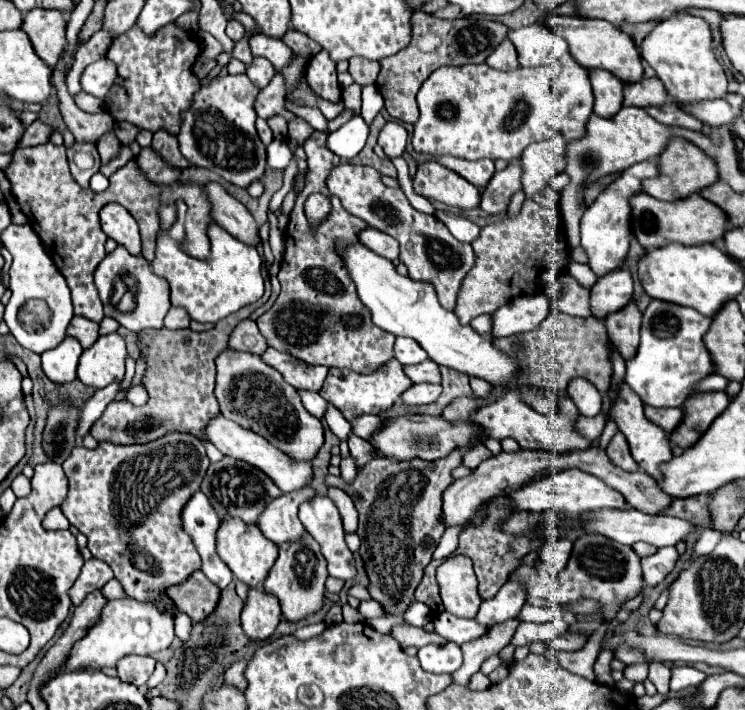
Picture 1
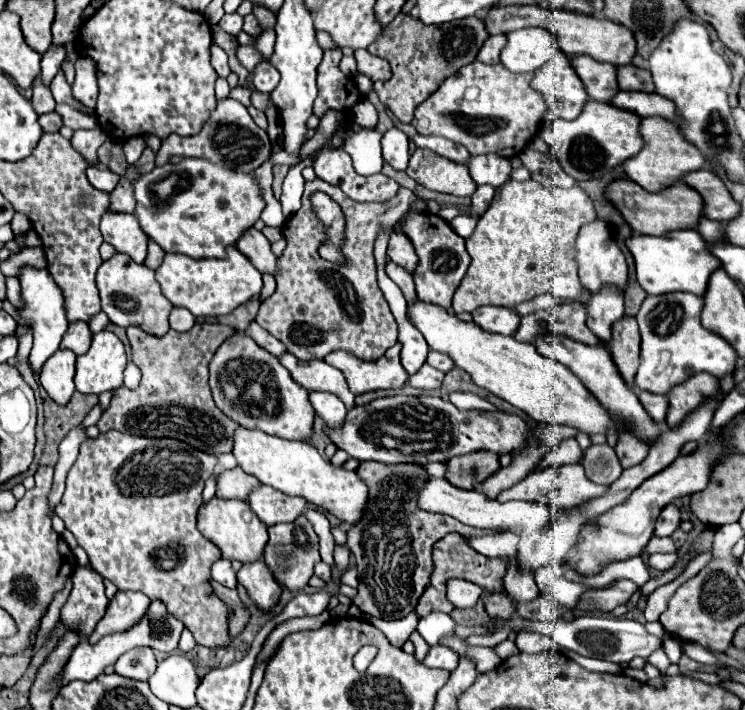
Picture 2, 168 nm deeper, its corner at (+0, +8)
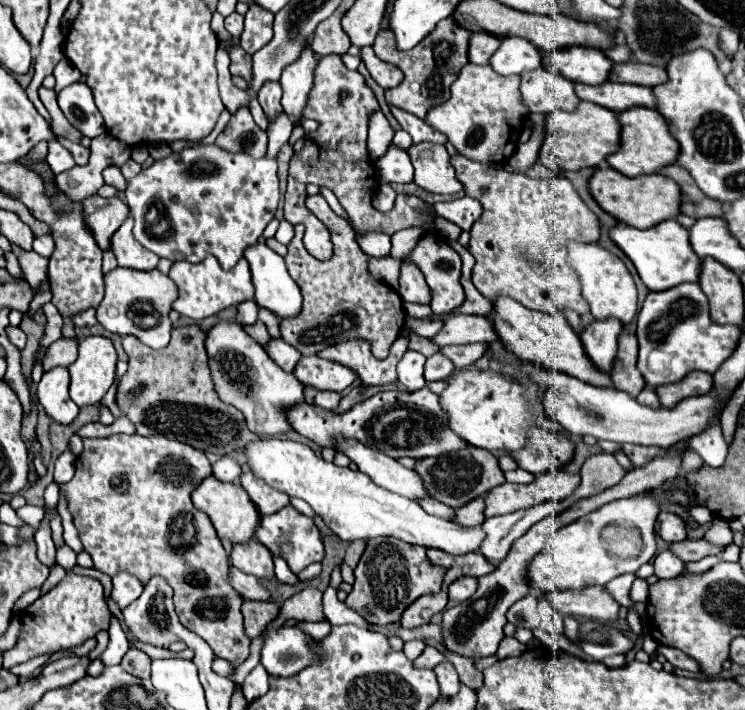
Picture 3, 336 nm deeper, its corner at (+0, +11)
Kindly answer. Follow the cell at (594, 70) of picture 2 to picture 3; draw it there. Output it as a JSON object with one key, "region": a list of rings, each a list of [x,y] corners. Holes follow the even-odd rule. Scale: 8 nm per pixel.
{"region":[[[570,47],[548,53],[544,57],[544,65],[550,71],[568,77],[574,83],[602,85],[608,81],[614,63],[600,49]]]}

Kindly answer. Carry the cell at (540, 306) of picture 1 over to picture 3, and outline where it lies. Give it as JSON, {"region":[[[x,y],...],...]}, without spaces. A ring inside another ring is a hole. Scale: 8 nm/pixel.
{"region":[[[454,315],[444,319],[442,331],[434,337],[438,347],[464,345],[464,343],[492,343],[498,341],[498,333],[490,317],[482,315]]]}

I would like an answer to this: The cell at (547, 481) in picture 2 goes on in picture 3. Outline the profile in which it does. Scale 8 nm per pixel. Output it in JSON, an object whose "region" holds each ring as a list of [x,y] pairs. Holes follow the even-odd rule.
{"region":[[[564,469],[560,471],[548,471],[536,475],[536,479],[528,485],[514,485],[514,483],[502,483],[488,491],[486,495],[486,517],[492,515],[506,515],[518,509],[534,507],[542,501],[552,499],[568,499],[576,487],[580,485],[580,475],[568,473]]]}

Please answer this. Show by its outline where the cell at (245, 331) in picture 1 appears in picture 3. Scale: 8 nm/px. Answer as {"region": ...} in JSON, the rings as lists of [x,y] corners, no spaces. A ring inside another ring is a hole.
{"region":[[[270,337],[270,341],[264,345],[264,351],[282,367],[292,371],[296,367],[296,361],[302,357],[296,349],[292,349],[292,345],[284,343],[278,337]]]}

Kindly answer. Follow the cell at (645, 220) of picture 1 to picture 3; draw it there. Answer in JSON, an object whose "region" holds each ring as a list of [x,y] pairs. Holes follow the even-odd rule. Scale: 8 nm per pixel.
{"region":[[[612,167],[596,169],[596,173],[590,179],[590,191],[598,205],[614,215],[618,221],[638,227],[638,229],[648,229],[652,225],[658,225],[668,219],[676,219],[682,211],[682,191],[676,185],[676,181],[656,173],[656,175],[640,175],[640,177],[626,177],[618,173]]]}

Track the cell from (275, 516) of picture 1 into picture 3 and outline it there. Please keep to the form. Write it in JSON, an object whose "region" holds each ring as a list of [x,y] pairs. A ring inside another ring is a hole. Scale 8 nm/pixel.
{"region":[[[242,473],[240,481],[250,499],[254,501],[254,505],[258,507],[260,515],[272,515],[290,505],[290,497],[286,493],[272,489],[268,483],[260,481],[258,477],[252,477],[252,473]]]}

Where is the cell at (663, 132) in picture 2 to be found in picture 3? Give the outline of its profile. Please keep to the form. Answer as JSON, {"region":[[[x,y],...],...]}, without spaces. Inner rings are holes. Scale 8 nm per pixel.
{"region":[[[646,107],[628,109],[628,111],[622,111],[618,117],[622,125],[620,151],[612,153],[612,157],[606,157],[606,161],[616,171],[624,173],[626,177],[638,177],[638,175],[652,175],[662,167],[666,167],[668,163],[676,163],[680,153],[678,141],[668,133],[668,125],[656,109],[646,109]]]}

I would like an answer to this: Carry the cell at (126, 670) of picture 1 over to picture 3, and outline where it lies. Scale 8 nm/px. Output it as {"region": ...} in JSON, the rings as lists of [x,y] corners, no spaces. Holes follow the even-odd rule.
{"region":[[[130,647],[120,663],[120,667],[124,671],[128,671],[130,675],[134,675],[138,679],[150,679],[150,665],[152,665],[152,659],[136,647]]]}

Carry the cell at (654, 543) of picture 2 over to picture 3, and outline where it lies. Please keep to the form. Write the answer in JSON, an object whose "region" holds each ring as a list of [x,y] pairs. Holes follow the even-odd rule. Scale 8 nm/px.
{"region":[[[684,539],[680,543],[670,543],[668,547],[676,557],[680,557],[682,561],[698,561],[706,555],[716,555],[718,551],[722,551],[722,547],[714,547],[706,541],[690,541],[690,539]]]}

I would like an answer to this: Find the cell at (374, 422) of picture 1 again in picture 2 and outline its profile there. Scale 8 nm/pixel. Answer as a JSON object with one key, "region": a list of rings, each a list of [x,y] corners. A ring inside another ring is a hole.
{"region":[[[284,354],[280,358],[282,366],[292,374],[292,378],[308,388],[308,390],[326,390],[326,392],[332,392],[336,394],[344,404],[346,408],[352,408],[354,406],[354,394],[350,392],[344,376],[340,370],[332,368],[330,364],[326,364],[324,360],[310,360],[310,362],[300,362],[296,360],[292,354]]]}

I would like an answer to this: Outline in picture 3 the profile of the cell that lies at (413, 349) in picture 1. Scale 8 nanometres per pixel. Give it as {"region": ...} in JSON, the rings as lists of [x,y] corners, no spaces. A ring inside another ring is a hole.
{"region":[[[408,349],[398,361],[398,383],[406,391],[416,391],[426,385],[422,375],[424,363],[426,363],[426,357],[420,351],[412,351],[412,349]]]}

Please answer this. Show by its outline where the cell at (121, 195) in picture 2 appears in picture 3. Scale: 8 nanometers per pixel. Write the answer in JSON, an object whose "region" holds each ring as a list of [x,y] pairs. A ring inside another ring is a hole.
{"region":[[[88,197],[84,199],[84,219],[92,229],[96,243],[102,249],[110,249],[108,241],[112,233],[128,217],[128,205],[120,197]]]}

